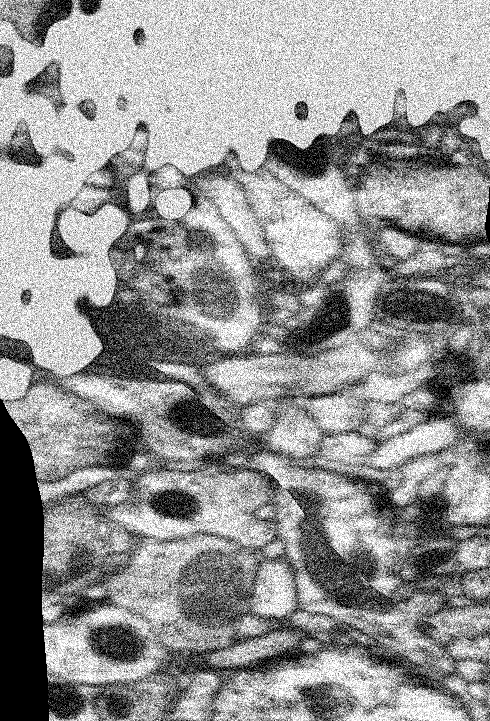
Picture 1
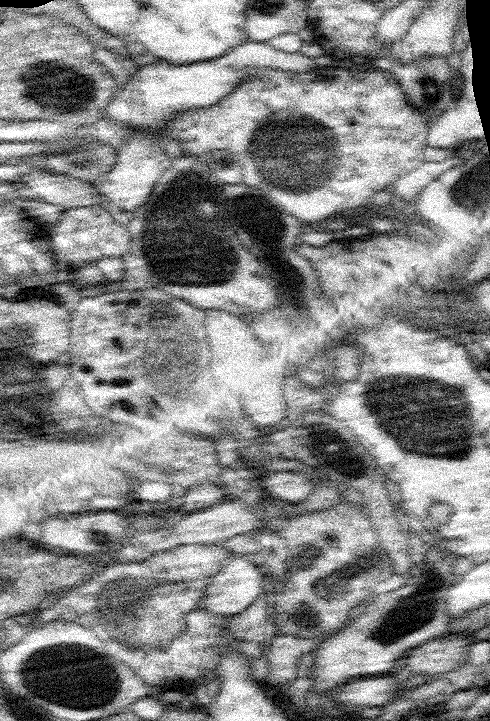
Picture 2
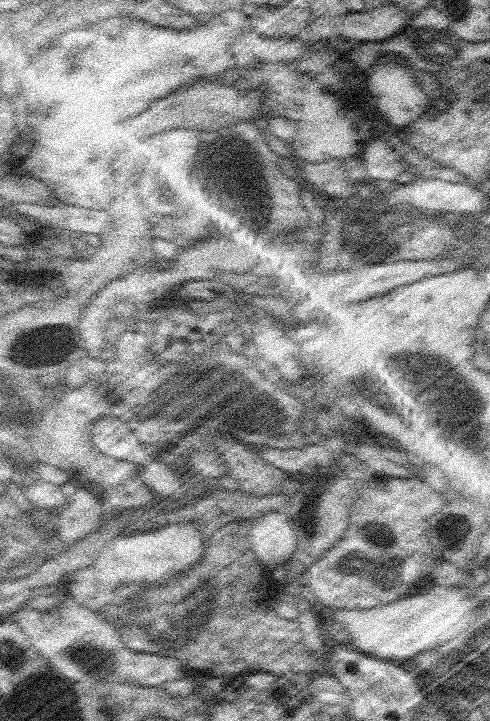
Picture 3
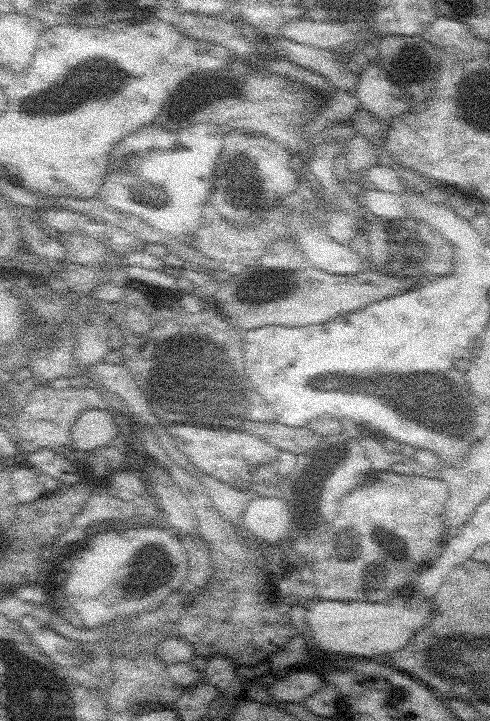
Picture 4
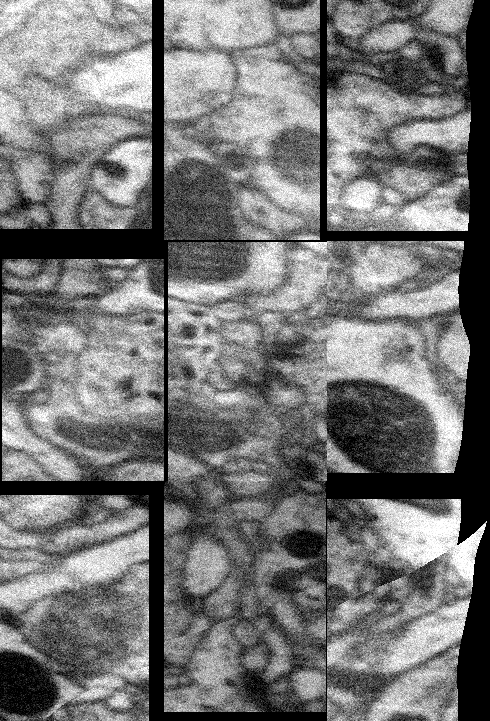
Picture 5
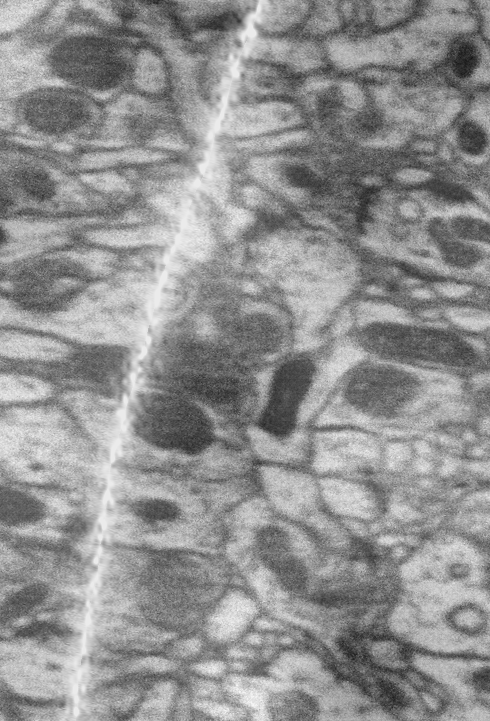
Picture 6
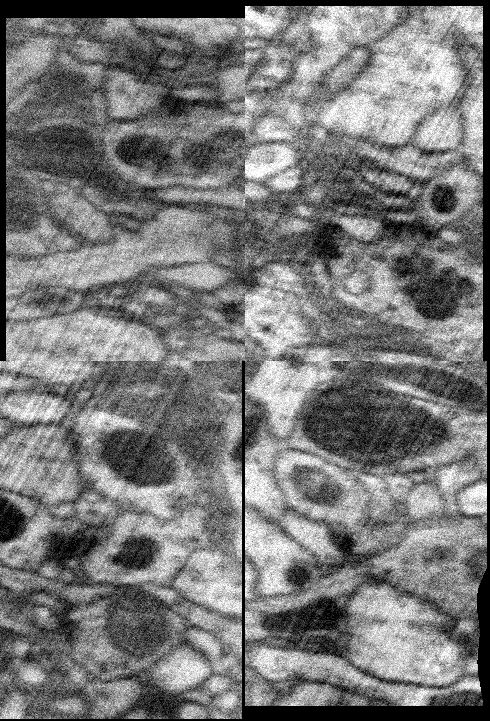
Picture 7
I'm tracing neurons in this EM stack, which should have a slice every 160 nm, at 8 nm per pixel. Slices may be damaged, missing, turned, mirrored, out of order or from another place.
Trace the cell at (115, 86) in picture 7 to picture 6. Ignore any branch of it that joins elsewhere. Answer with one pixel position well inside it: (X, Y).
(150, 73)

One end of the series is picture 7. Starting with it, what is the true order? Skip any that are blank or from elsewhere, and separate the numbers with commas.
7, 6, 1, 2, 5, 3, 4

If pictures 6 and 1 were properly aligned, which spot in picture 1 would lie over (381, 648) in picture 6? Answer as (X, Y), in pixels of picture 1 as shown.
(423, 634)

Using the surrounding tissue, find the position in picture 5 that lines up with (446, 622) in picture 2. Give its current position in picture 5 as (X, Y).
(430, 646)

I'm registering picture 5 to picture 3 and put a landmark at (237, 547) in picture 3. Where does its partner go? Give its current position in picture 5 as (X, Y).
(175, 554)

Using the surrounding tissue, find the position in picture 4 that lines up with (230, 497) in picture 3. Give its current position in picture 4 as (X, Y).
(222, 490)

